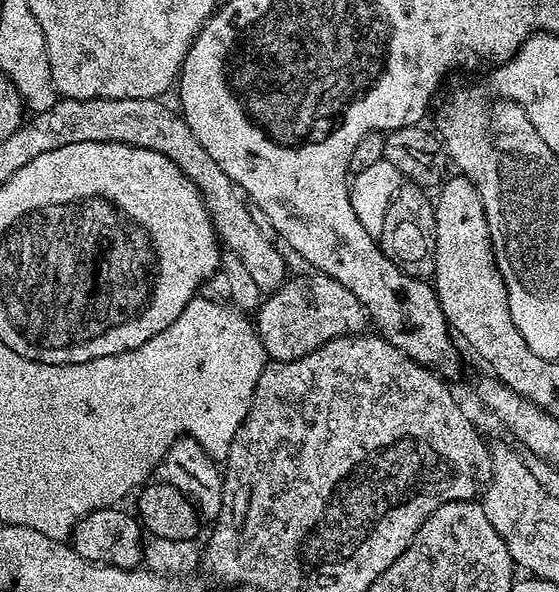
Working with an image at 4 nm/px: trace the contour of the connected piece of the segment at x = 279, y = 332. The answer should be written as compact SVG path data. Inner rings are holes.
M309 271L306 277L290 276L260 302L255 316L256 336L261 339L266 358L274 361L294 361L331 339L362 332L367 325L367 314L359 299L343 283L316 271Z

